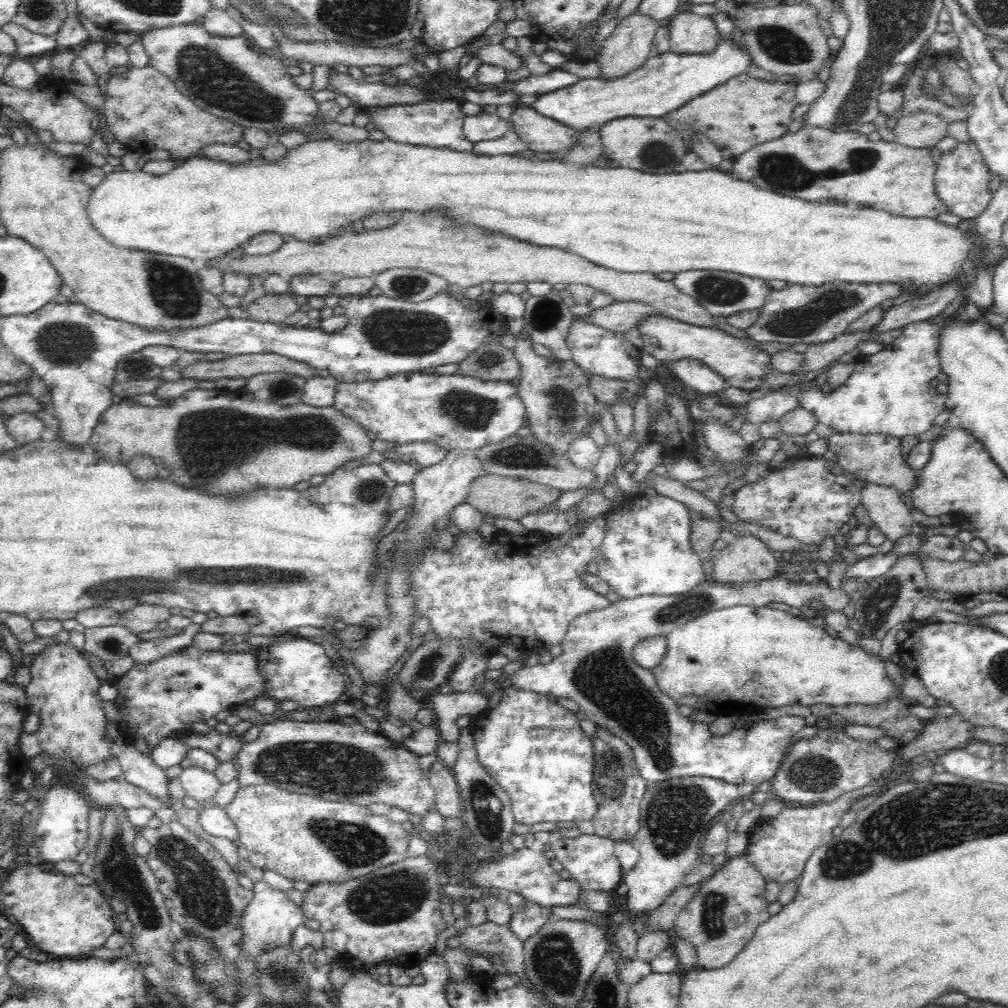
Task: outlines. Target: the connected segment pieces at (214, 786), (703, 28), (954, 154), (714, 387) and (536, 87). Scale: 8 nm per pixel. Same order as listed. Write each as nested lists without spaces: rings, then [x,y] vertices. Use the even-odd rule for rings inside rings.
[[[192,765],[183,768],[179,779],[185,796],[196,800],[199,804],[210,797],[217,797],[216,792],[221,785],[214,772]]]
[[[684,11],[676,13],[666,23],[669,25],[669,52],[710,54],[718,46],[720,33],[712,17]]]
[[[971,138],[967,142],[958,142],[951,149],[943,151],[940,160],[936,162],[934,186],[948,212],[962,219],[973,219],[980,216],[992,201],[993,193],[988,185],[990,176],[984,157]]]
[[[676,360],[674,372],[691,392],[700,397],[720,396],[728,386],[719,374],[699,360]]]
[[[551,70],[549,73],[540,76],[529,75],[516,82],[504,82],[506,85],[500,88],[502,91],[516,92],[518,96],[535,94],[543,95],[552,91],[570,86],[581,78],[568,71]]]

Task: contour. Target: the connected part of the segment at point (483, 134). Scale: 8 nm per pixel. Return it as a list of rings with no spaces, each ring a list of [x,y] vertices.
[[[481,111],[474,116],[465,116],[463,120],[463,131],[470,142],[483,140],[496,140],[502,138],[509,128],[510,121],[496,115],[495,113],[484,113]]]

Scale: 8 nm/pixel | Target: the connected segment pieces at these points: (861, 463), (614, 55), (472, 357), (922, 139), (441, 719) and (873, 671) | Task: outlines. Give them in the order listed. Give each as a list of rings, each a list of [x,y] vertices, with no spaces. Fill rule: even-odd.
[[[833,432],[826,440],[828,440],[828,450],[832,453],[834,462],[837,462],[852,478],[893,488],[900,495],[916,488],[918,474],[913,472],[904,460],[900,439],[882,434],[854,435]]]
[[[639,12],[620,20],[610,38],[602,45],[600,58],[596,62],[600,67],[599,77],[602,80],[615,80],[640,69],[653,56],[655,34],[662,25],[663,23],[656,22],[651,16],[644,16]]]
[[[498,343],[477,346],[464,360],[456,363],[458,375],[488,381],[516,382],[520,365],[511,349]]]
[[[932,112],[901,115],[894,128],[893,142],[910,148],[929,148],[948,136],[948,123]]]
[[[472,690],[432,695],[429,702],[432,703],[434,726],[442,742],[457,742],[460,728],[456,725],[456,719],[466,716],[466,714],[478,715],[487,710],[488,700],[488,695],[482,695]]]
[[[742,605],[729,606],[728,608],[720,610],[711,610],[706,614],[693,618],[684,624],[684,626],[679,626],[672,630],[670,634],[665,636],[665,639],[668,645],[666,654],[664,654],[662,660],[660,660],[660,664],[657,664],[651,669],[656,678],[658,688],[664,691],[668,697],[672,698],[672,701],[676,702],[676,704],[686,704],[686,706],[690,706],[696,711],[699,710],[699,706],[696,706],[696,704],[706,702],[706,700],[710,700],[710,702],[716,704],[716,706],[734,700],[734,702],[740,702],[740,706],[742,706],[742,704],[752,704],[752,706],[758,706],[758,708],[778,708],[779,706],[783,707],[791,704],[811,707],[816,703],[832,706],[844,706],[847,704],[873,705],[886,702],[891,698],[900,696],[900,693],[902,693],[902,689],[897,691],[894,685],[892,685],[893,682],[890,680],[892,674],[887,672],[885,663],[880,657],[867,654],[858,644],[852,646],[851,644],[846,644],[838,636],[837,638],[830,637],[828,633],[825,633],[822,624],[814,620],[812,616],[798,617],[789,612],[772,609],[767,606],[760,608]]]

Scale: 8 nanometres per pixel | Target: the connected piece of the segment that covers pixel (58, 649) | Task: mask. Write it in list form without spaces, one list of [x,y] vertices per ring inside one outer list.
[[[70,642],[50,645],[33,655],[30,664],[32,681],[25,686],[28,712],[37,714],[40,726],[36,732],[20,736],[20,751],[27,758],[47,754],[58,760],[64,760],[75,767],[85,770],[92,765],[110,761],[114,755],[115,745],[106,737],[106,715],[102,708],[102,698],[98,688],[103,683],[96,677],[92,667],[82,651]]]

